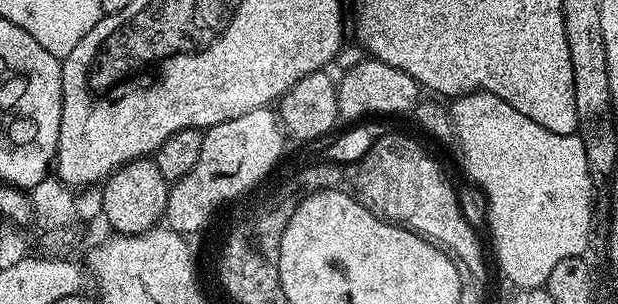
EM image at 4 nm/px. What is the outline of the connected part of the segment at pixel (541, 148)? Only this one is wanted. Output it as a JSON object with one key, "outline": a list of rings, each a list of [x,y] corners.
{"outline":[[[470,92],[466,96],[459,96],[449,105],[450,117],[454,123],[454,135],[456,144],[462,147],[462,164],[466,167],[466,172],[482,187],[482,192],[486,195],[486,204],[490,207],[490,236],[494,239],[493,251],[502,257],[502,264],[505,265],[505,272],[509,272],[511,277],[517,281],[517,285],[522,288],[541,288],[545,285],[548,274],[564,258],[583,255],[590,244],[590,227],[594,224],[594,187],[596,181],[590,174],[588,166],[588,154],[584,154],[584,142],[581,136],[575,134],[552,134],[552,130],[544,130],[532,118],[524,118],[516,106],[508,106],[504,98],[496,98],[496,94],[491,92]]]}

